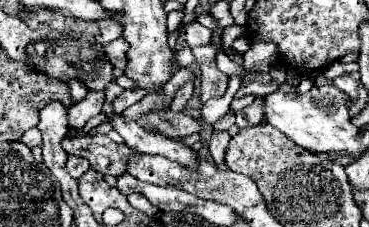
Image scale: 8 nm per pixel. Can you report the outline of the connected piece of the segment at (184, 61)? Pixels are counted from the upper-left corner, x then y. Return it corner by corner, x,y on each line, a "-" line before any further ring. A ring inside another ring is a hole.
178,39
178,43
176,43
176,53
178,53
178,61
182,67
188,67
194,63
194,55
192,55
190,47
186,47
186,43
182,43
182,39

